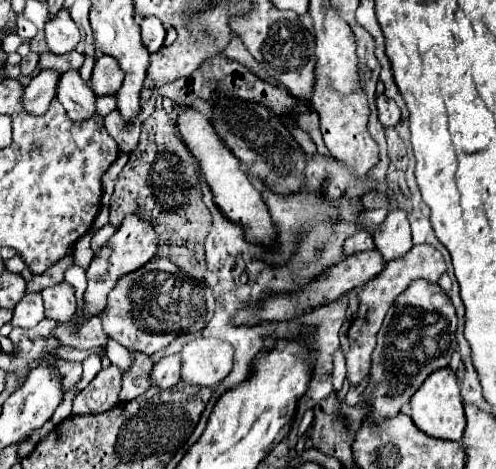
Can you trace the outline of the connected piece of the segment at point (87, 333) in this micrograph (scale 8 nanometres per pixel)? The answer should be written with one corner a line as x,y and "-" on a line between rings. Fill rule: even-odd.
98,317
86,319
82,327
76,329
76,333
70,331
70,323
60,323
56,329
56,337
62,345
70,345
76,349
106,347
106,339
108,339
108,335
102,329
102,321

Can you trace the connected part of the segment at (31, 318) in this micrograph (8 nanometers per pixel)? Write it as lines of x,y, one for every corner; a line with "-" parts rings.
26,293
14,309
12,327
28,329
28,327
38,325
44,317
46,317
46,313
44,313
44,305
42,305
42,295
40,293

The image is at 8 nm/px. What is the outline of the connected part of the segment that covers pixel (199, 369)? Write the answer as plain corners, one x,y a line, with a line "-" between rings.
196,337
194,341
184,343
180,357
182,381
214,387
232,371
234,349
230,343
214,337

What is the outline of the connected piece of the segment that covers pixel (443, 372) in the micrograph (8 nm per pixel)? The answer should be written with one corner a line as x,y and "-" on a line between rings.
438,369
438,371
430,373
428,379
420,385
420,389
412,395
410,407
412,407
410,417
422,433
426,433
434,439
444,439
444,441
462,439
464,427
466,427
466,417
464,417
464,405
462,405
462,397
460,397
460,385
458,385
458,379
452,369

